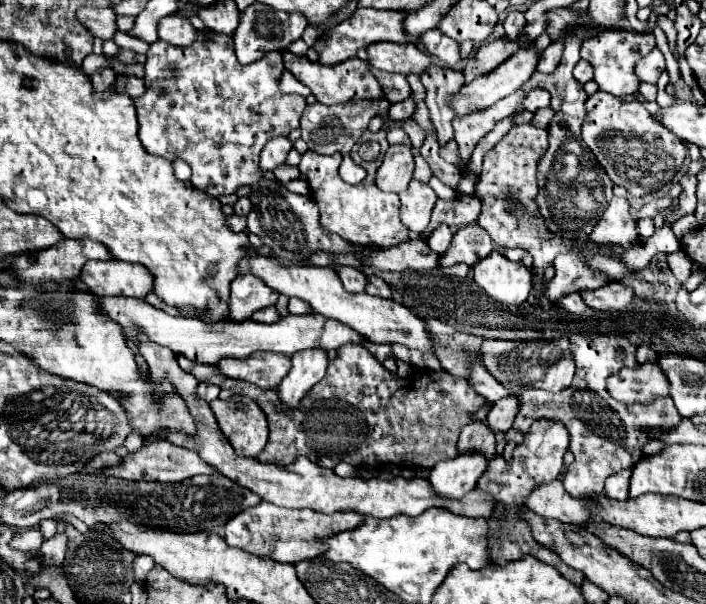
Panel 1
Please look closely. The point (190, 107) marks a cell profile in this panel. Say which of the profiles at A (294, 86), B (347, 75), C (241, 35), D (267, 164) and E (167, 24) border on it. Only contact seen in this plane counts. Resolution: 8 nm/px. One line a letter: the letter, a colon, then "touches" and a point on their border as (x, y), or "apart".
A: touches (287, 93)
B: touches (282, 60)
C: touches (255, 60)
D: touches (263, 147)
E: touches (179, 46)

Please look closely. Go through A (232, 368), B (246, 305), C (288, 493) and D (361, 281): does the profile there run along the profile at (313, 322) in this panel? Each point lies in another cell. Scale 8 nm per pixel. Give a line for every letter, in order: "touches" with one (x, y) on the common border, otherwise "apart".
A: touches (252, 354)
B: touches (240, 322)
C: touches (155, 342)
D: apart

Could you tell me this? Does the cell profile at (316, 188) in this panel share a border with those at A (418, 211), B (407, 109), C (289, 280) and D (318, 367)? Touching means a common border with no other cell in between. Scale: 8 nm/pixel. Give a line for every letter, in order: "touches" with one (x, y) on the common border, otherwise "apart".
A: touches (399, 214)
B: touches (397, 119)
C: apart
D: apart

